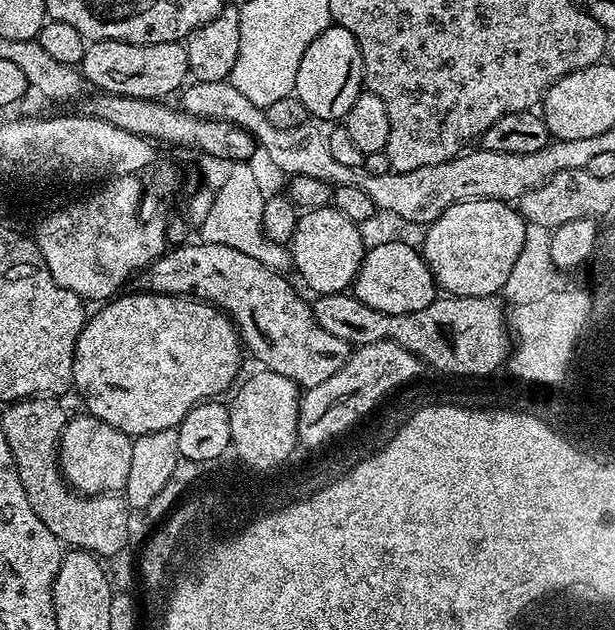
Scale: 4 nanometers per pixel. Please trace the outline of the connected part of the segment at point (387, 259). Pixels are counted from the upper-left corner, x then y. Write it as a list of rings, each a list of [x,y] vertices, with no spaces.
[[[399,241],[386,242],[383,246],[366,251],[365,261],[361,263],[357,279],[351,285],[351,292],[359,298],[359,302],[371,306],[371,310],[392,316],[423,310],[439,296],[437,282],[433,279],[433,272],[424,255],[418,249]]]

